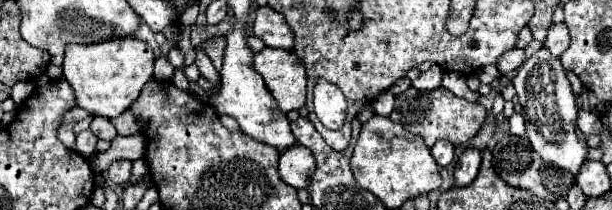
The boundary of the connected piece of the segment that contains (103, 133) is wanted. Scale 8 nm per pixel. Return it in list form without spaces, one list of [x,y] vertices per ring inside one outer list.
[[[94,117],[90,129],[92,129],[92,133],[94,133],[98,139],[112,141],[112,139],[116,137],[116,129],[114,129],[114,125],[112,125],[106,117]]]

